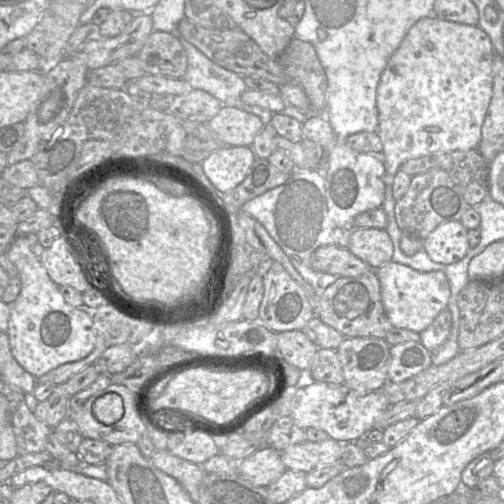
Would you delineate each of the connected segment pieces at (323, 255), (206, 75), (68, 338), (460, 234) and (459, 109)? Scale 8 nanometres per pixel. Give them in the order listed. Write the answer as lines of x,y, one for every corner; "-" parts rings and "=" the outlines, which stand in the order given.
336,245
318,248
311,256
310,263
315,271
339,277
358,277
374,271
372,267
353,255
348,249
=
180,35
179,39
187,55
187,70
183,79
189,83
192,89
203,90
209,93
217,98
223,106
235,107
254,114
261,119
264,125
270,123
274,114
273,112
259,106
247,105
241,101
241,95
248,89
242,76
215,64
=
17,235
6,256
18,269
21,291
10,304
6,331
13,357
36,379
56,367
78,361
94,349
95,331
92,318
83,310
66,303
46,268
30,249
26,238
=
460,221
443,223
423,240
423,250
436,263
454,264
470,251
467,233
=
431,15
418,20
408,31
398,48
394,51
383,70
376,92
376,105
378,110
379,124
376,133
383,145
385,157
384,183
391,185
401,166
408,160
433,154
445,154
454,151
478,150
481,142
482,125
487,113
493,94
493,60
495,49
487,33
478,25
466,25
461,23
444,21

